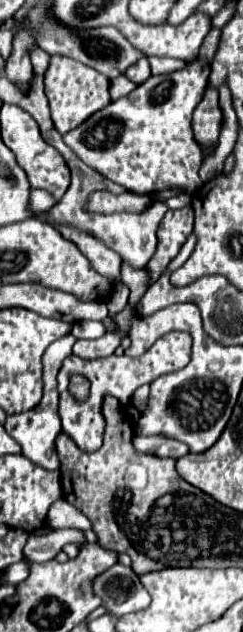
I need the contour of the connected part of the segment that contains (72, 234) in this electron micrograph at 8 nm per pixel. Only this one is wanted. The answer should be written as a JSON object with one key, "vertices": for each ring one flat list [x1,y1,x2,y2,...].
{"vertices":[[57,227,59,233,63,233,65,239,73,241,79,251,91,261,91,267,107,277,111,283,121,283,121,257,107,249,99,239,87,235,87,233,79,233,77,229,69,229,69,227]]}

